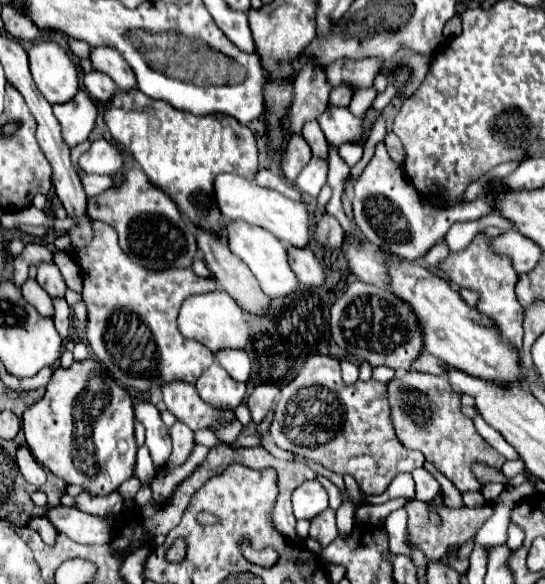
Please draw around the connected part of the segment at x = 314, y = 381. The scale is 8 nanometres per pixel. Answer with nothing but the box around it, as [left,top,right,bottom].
[270,354,424,496]

